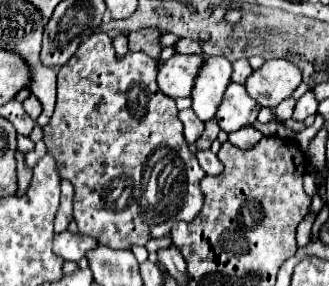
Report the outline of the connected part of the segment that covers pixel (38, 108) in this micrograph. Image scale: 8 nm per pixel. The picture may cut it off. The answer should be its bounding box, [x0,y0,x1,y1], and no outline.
[22,95,42,121]

